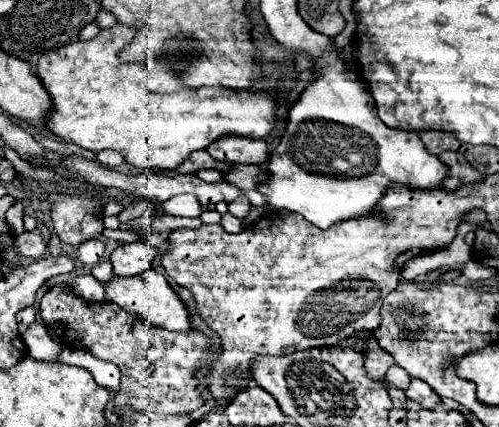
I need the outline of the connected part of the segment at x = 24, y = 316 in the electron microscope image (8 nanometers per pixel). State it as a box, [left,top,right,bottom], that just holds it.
[17,307,37,333]

